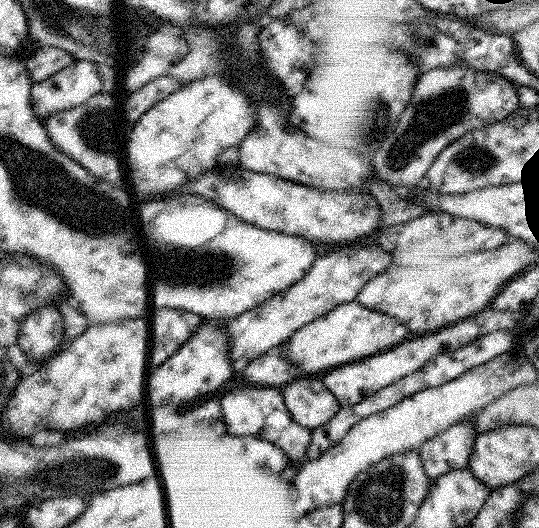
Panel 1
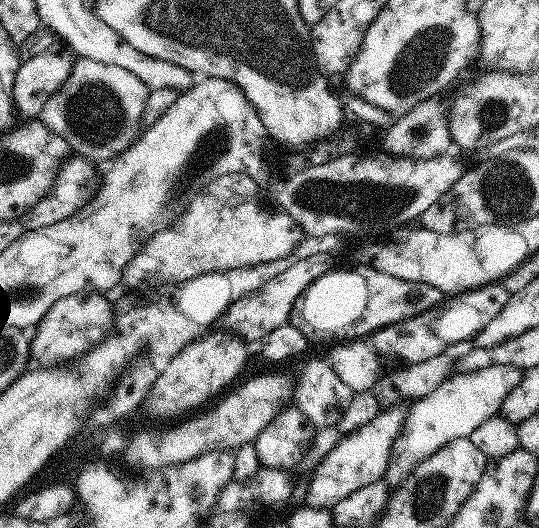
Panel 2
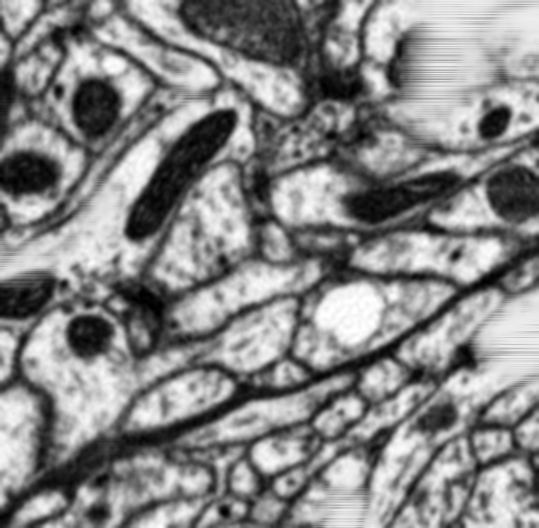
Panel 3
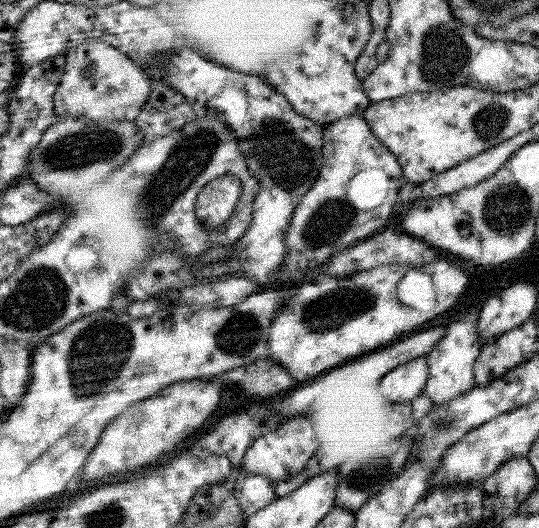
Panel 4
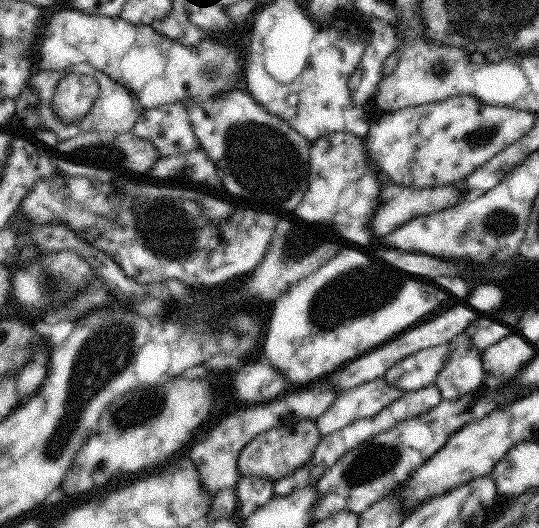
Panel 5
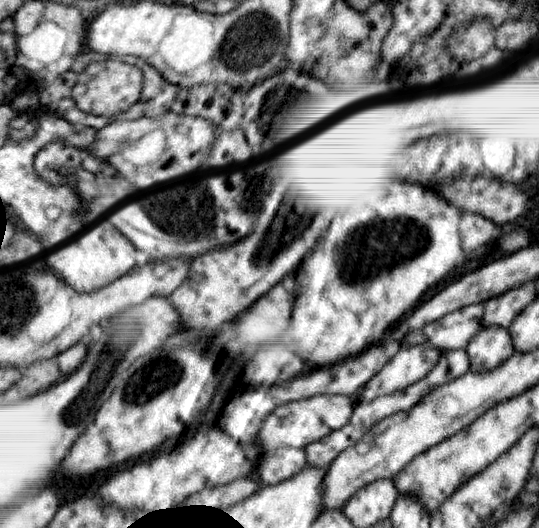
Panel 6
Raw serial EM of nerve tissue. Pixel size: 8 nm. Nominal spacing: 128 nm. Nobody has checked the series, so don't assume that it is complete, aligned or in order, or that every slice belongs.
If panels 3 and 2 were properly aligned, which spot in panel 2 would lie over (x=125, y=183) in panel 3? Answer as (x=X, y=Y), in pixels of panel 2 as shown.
(x=131, y=183)

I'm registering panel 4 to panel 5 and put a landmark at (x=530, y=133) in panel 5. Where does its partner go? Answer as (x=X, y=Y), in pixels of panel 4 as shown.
(x=536, y=119)

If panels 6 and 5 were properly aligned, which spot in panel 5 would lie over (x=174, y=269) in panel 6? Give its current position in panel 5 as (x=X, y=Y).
(x=160, y=299)

